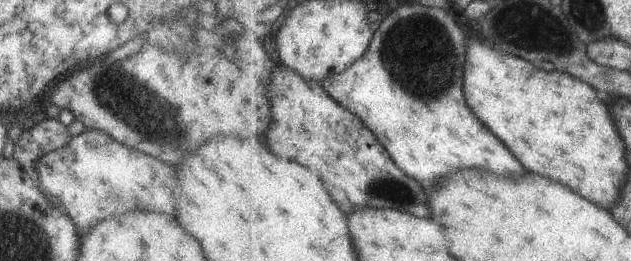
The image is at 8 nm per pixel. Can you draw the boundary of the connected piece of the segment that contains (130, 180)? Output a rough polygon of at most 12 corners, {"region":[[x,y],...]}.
{"region":[[96,129],[43,154],[43,193],[82,235],[176,214],[172,168]]}

